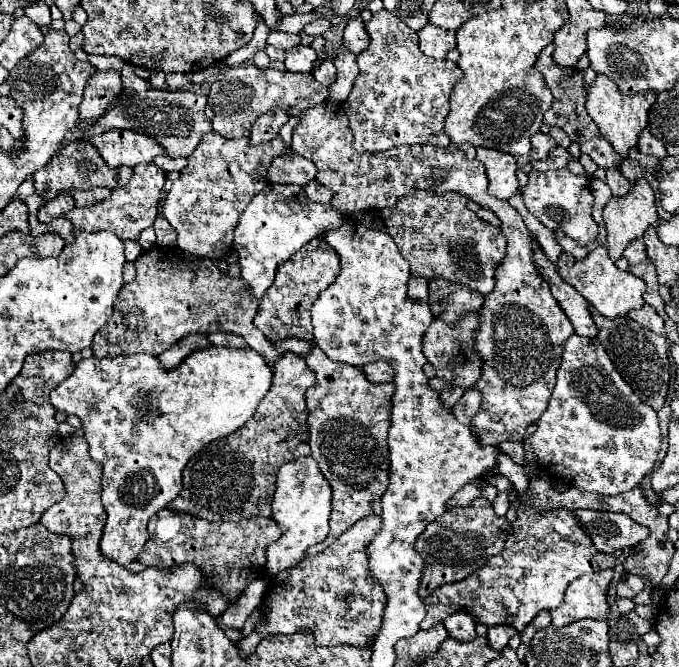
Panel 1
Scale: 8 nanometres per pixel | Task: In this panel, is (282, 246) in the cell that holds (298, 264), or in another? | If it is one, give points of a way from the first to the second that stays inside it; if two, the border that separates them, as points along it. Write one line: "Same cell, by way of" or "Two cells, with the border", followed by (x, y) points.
Two cells, with the border (259, 299), (262, 299), (264, 294), (270, 289), (270, 286), (274, 283), (277, 269), (284, 262), (287, 262), (310, 240), (323, 237)

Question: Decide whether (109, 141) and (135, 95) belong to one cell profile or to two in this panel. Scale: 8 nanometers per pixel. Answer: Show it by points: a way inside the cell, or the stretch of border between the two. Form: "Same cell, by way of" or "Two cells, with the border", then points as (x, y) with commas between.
Two cells, with the border (85, 140), (86, 138), (103, 134), (108, 130), (135, 130), (140, 134), (153, 138), (164, 148), (165, 155)

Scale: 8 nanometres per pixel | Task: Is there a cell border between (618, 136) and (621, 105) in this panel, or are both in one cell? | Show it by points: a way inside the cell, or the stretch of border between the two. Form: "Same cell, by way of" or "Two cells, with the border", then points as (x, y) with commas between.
Same cell, by way of (611, 119)

